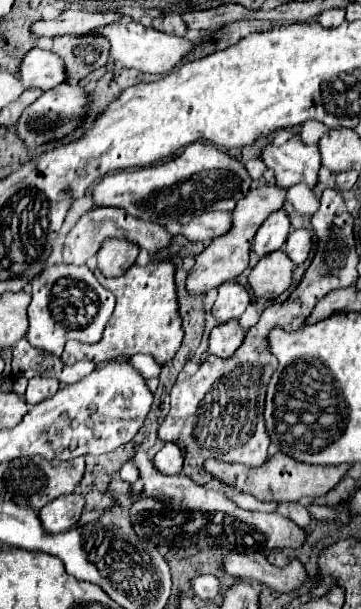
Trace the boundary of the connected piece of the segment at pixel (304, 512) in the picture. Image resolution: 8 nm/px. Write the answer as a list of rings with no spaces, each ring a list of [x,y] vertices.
[[[290,503],[288,505],[288,517],[298,525],[298,527],[306,527],[308,523],[310,523],[310,513],[308,513],[308,509],[306,507],[302,507],[300,503]]]

